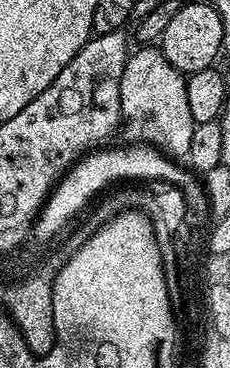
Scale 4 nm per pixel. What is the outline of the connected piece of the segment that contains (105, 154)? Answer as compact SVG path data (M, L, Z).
M126 144L127 146L107 146L86 153L70 168L60 180L56 187L49 193L44 206L37 213L31 229L31 236L34 243L39 246L50 245L59 235L63 220L69 218L88 197L96 198L103 192L115 178L125 181L128 176L137 180L157 184L155 182L167 182L177 186L183 192L183 200L187 207L195 206L196 216L203 220L211 214L211 201L205 190L204 183L193 170L170 157L164 152L142 144Z

